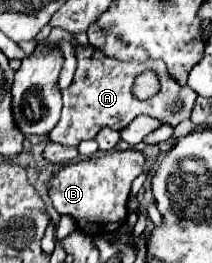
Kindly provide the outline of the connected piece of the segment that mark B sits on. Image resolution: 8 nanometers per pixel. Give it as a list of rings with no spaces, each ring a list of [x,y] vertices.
[[[108,151],[96,159],[84,159],[78,163],[64,165],[62,171],[58,171],[56,175],[50,177],[48,195],[52,199],[54,209],[60,215],[70,215],[76,221],[80,231],[84,231],[92,237],[98,237],[102,233],[114,233],[126,221],[126,213],[128,213],[126,205],[128,205],[130,185],[142,171],[144,171],[144,155],[140,151]]]

